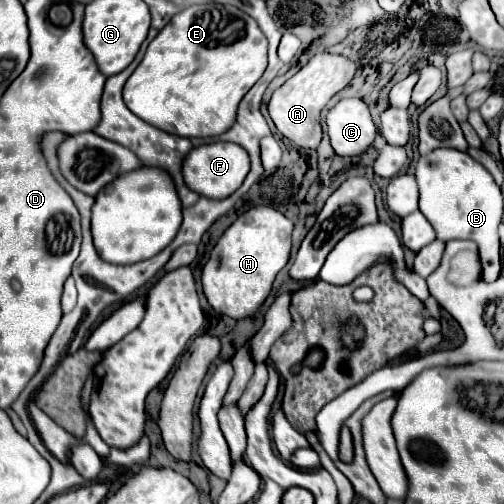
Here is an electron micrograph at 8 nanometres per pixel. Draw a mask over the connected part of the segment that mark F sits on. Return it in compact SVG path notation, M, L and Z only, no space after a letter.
M213 142L213 144L203 144L199 148L193 148L187 154L183 162L183 176L185 176L187 186L199 192L201 196L225 198L243 184L249 168L251 168L251 162L243 146L235 142Z

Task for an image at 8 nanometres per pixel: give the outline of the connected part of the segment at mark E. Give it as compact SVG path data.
M197 4L175 14L171 22L147 46L145 58L135 68L123 88L127 108L155 128L185 138L211 138L227 132L235 124L241 98L261 78L267 68L267 38L257 22L235 6Z

